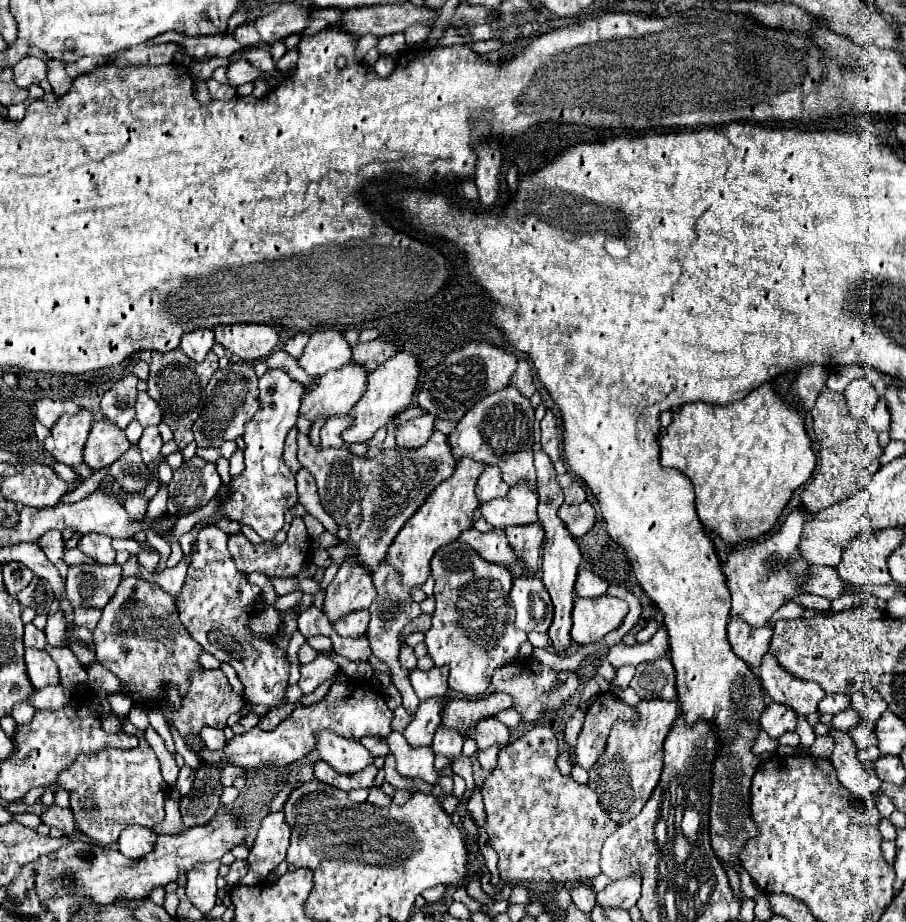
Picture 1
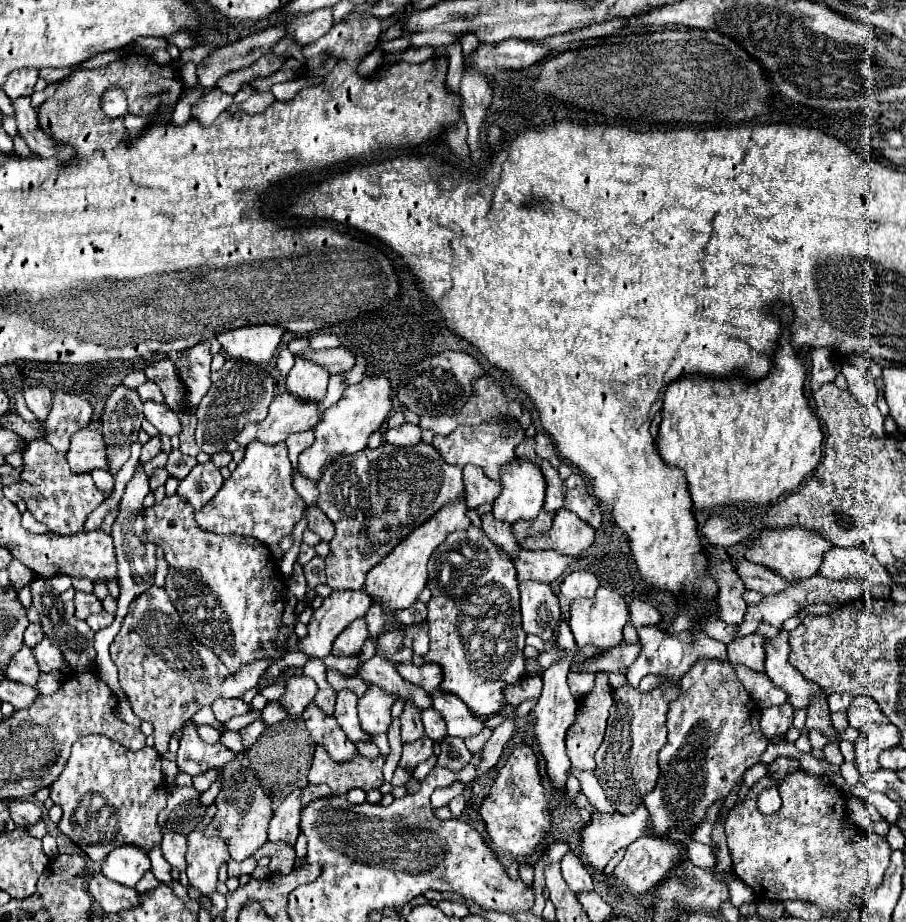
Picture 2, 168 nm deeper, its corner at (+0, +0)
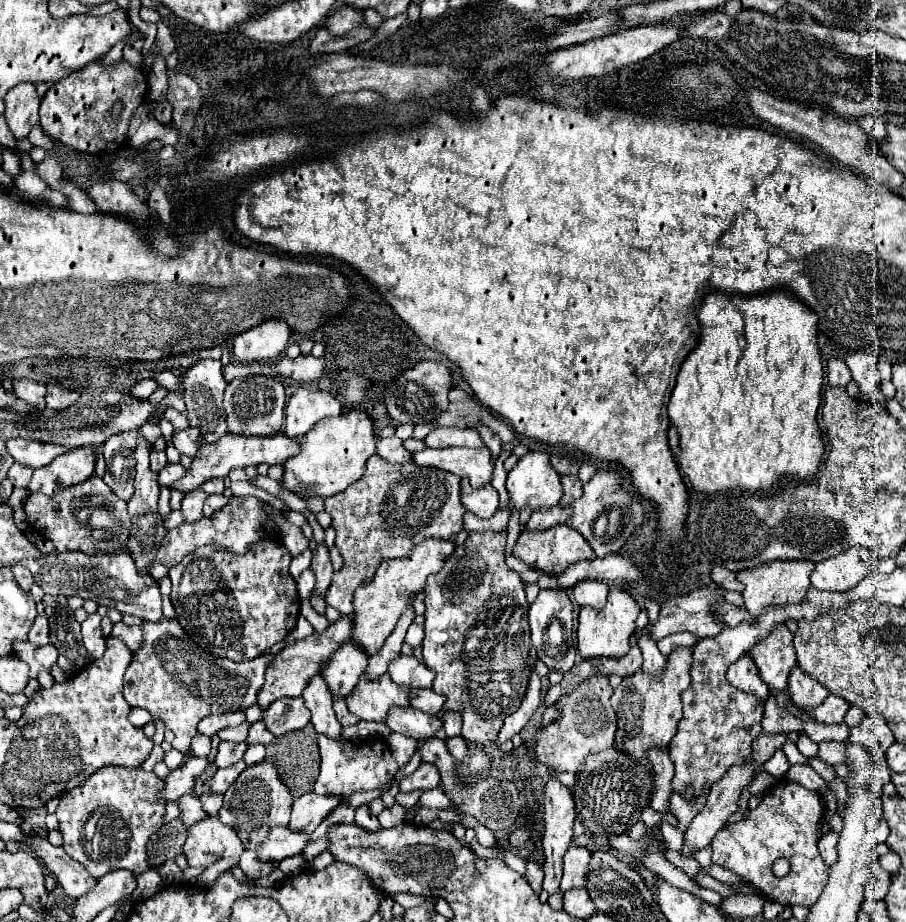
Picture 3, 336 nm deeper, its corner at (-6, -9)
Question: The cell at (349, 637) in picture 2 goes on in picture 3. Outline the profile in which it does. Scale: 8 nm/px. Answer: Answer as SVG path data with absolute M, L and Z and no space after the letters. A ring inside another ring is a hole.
M347 640L329 660L329 664L325 666L325 670L321 672L321 676L325 678L329 690L335 696L349 696L353 692L353 688L359 682L359 676L363 674L365 666L367 666L367 654L363 654L363 650L359 650L359 646L355 646L355 642Z

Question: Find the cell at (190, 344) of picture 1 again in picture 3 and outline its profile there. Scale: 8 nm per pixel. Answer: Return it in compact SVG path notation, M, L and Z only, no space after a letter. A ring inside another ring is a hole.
M197 360L183 374L183 388L185 388L183 398L187 404L189 426L203 430L203 438L207 442L213 442L215 438L221 438L227 432L225 412L223 412L223 390L227 386L227 382L225 382L221 370L223 370L221 360Z

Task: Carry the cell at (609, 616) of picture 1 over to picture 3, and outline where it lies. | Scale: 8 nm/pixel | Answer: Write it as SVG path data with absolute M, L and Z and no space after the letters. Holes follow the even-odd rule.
M613 586L609 590L609 598L603 610L593 608L581 608L579 612L579 628L577 628L577 648L583 658L597 658L597 656L609 656L619 658L627 654L629 650L629 636L635 630L635 618L639 614L637 602L619 586Z

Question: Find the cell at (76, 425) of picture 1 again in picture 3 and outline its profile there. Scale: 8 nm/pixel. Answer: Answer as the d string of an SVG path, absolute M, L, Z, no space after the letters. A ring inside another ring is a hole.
M49 384L47 386L47 408L53 408L53 410L63 410L63 408L69 408L75 400L77 400L77 394L71 392L71 390L65 390L61 386L55 386L55 384Z

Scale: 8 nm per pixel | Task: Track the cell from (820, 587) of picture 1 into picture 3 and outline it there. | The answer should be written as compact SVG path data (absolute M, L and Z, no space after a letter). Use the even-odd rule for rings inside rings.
M715 566L711 570L711 580L721 584L725 590L733 590L733 592L741 592L743 590L743 582L737 580L737 574L727 570L727 568L723 568L723 566Z

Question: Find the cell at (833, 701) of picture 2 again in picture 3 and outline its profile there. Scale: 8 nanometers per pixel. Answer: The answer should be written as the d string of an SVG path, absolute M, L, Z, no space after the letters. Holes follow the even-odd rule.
M851 706L849 708L849 712L845 714L845 724L849 726L849 728L853 728L853 726L857 726L857 724L861 724L861 720L863 720L863 710L861 708L857 708L857 706Z

